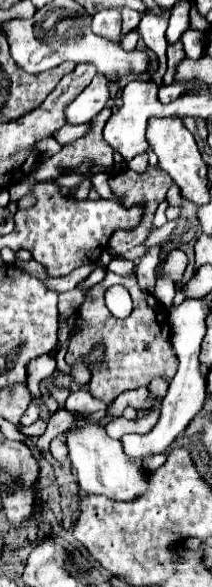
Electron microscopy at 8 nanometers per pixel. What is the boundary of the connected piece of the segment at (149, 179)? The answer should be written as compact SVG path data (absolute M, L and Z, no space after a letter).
M152 166L144 174L124 170L118 174L110 174L108 186L124 206L144 202L146 204L144 218L150 220L158 204L166 198L166 190L170 188L170 176Z

